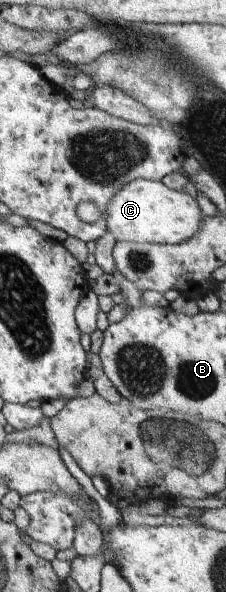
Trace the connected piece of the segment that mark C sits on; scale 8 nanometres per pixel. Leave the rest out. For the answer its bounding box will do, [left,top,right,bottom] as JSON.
[106,178,203,244]

